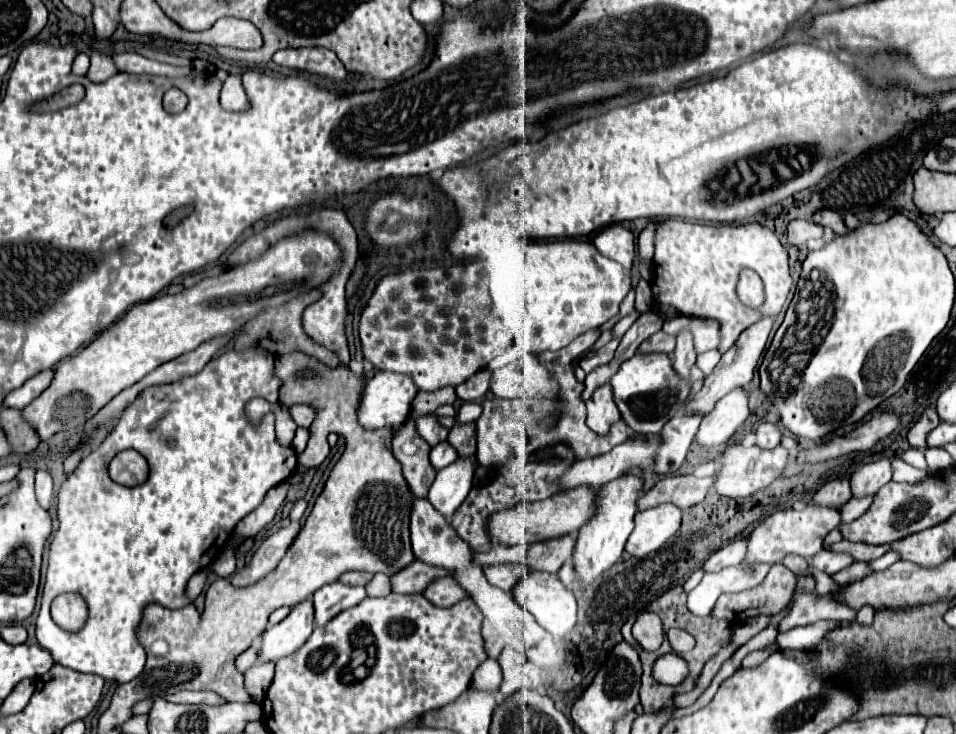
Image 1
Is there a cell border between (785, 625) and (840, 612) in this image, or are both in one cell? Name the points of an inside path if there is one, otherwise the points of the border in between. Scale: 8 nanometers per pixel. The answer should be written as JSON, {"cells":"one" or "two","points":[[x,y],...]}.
{"cells":"one","points":[[797,610],[810,607]]}

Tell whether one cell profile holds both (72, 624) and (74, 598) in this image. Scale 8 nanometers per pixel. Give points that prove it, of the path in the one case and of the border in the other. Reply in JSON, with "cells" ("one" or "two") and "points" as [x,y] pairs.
{"cells":"one","points":[[74,611]]}

